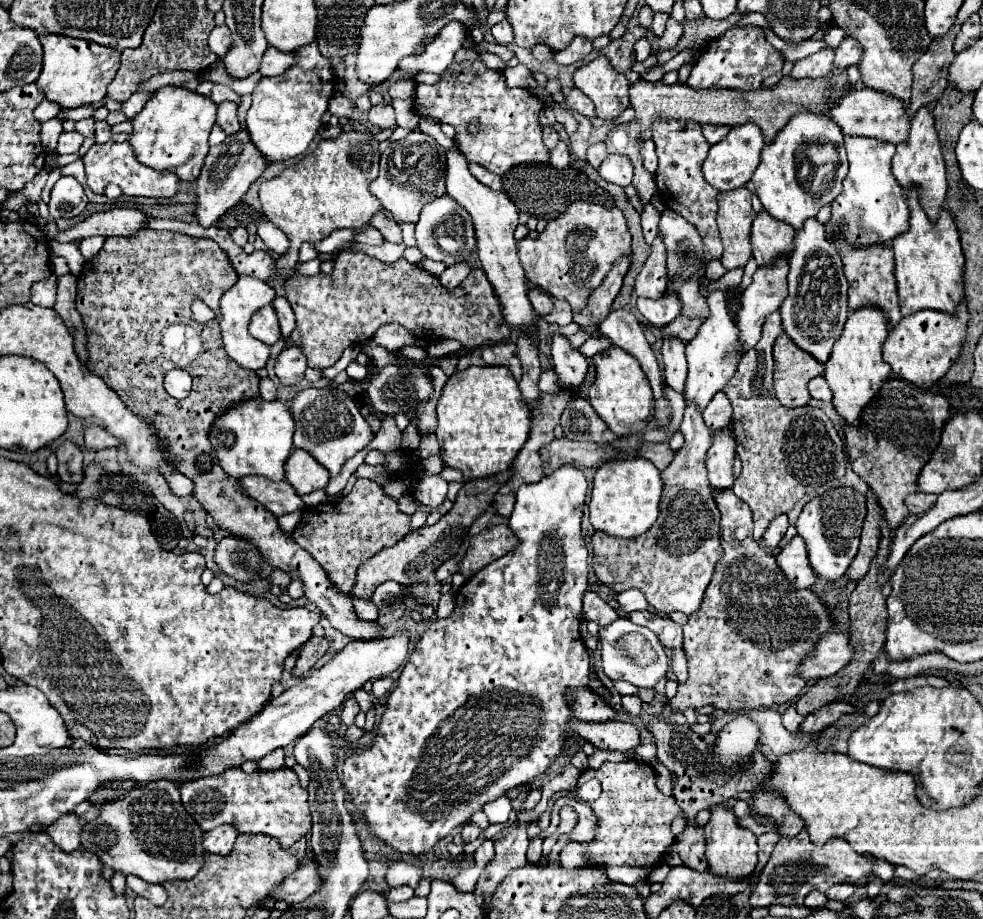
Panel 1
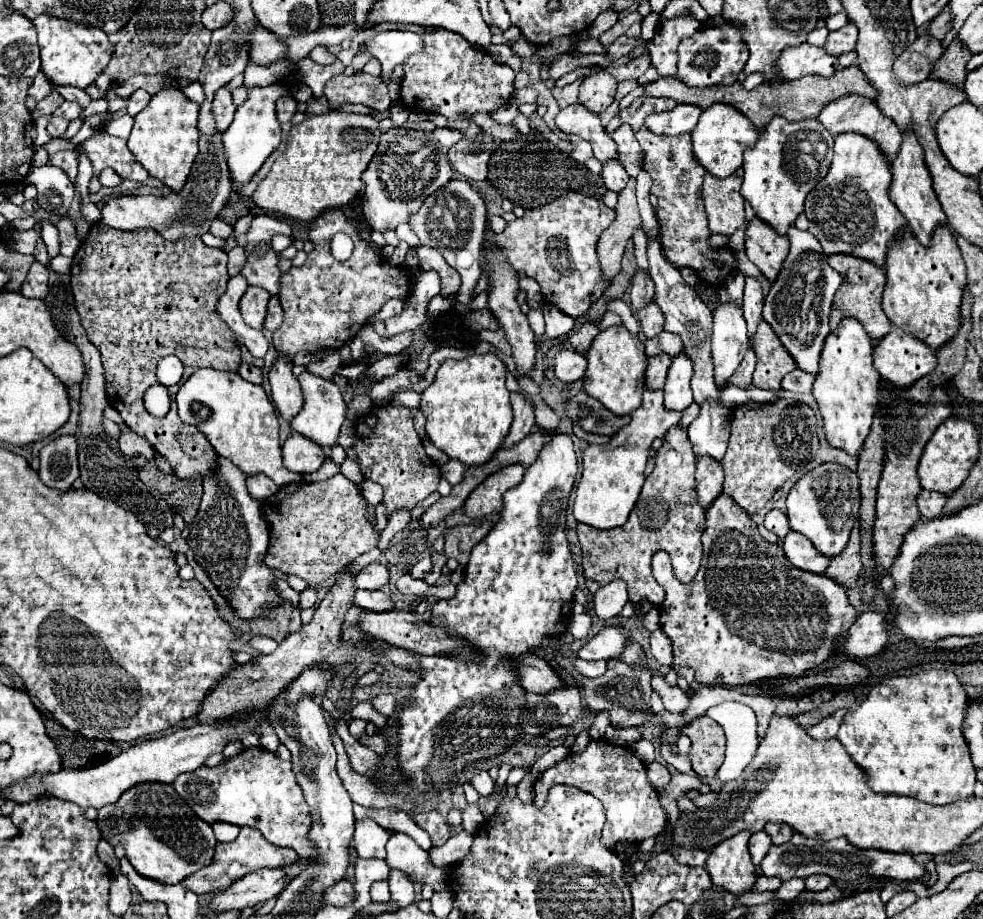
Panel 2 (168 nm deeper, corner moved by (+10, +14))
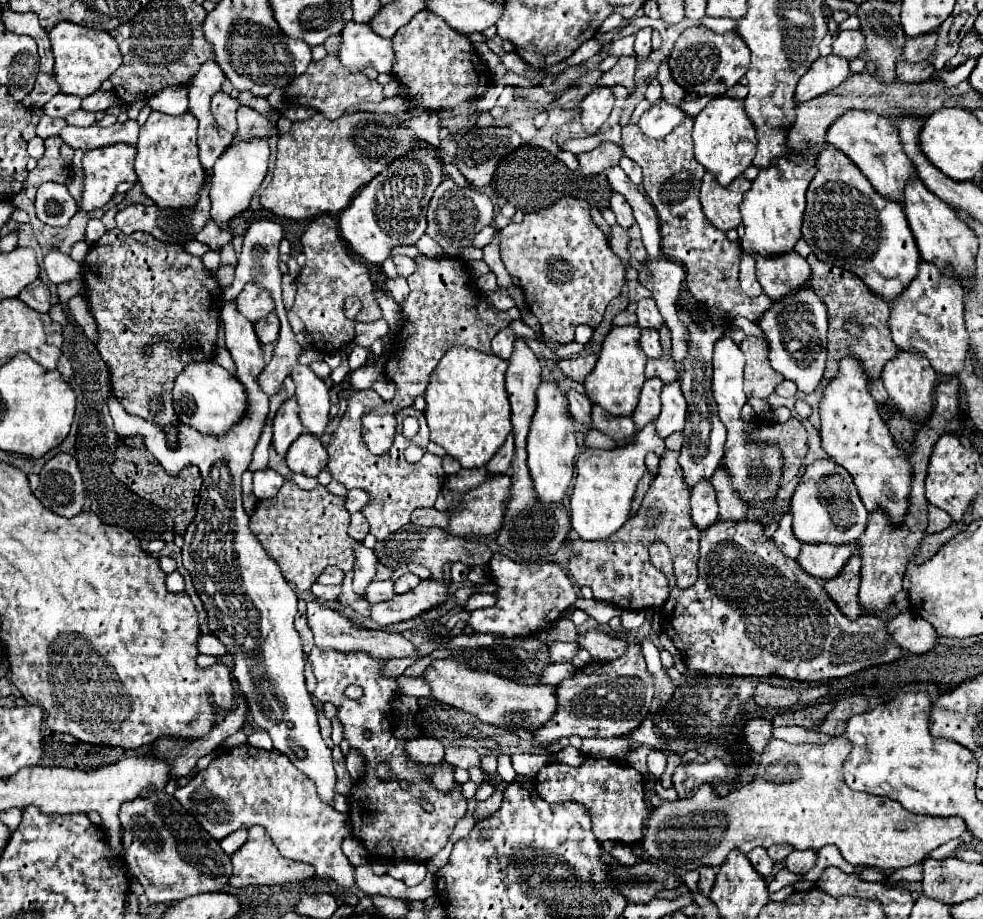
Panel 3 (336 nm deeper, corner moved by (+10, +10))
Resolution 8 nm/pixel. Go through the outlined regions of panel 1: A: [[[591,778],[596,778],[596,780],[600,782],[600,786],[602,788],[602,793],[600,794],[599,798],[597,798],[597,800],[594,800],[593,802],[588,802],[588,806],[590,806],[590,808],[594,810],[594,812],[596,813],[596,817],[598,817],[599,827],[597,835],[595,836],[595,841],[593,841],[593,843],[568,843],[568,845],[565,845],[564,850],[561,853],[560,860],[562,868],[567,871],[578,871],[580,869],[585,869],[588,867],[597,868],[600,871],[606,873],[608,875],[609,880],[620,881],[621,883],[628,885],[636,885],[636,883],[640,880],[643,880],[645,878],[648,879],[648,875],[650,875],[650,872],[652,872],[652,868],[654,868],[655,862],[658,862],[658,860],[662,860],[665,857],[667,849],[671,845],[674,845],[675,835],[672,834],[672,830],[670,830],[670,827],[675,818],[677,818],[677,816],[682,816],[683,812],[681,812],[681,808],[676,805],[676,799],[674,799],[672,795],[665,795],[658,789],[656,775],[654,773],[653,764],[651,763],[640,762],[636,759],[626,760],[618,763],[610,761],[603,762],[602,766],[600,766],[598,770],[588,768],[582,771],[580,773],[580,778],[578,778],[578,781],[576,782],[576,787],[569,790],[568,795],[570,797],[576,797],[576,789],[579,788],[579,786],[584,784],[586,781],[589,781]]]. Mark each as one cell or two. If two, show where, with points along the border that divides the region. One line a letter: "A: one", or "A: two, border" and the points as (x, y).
A: one

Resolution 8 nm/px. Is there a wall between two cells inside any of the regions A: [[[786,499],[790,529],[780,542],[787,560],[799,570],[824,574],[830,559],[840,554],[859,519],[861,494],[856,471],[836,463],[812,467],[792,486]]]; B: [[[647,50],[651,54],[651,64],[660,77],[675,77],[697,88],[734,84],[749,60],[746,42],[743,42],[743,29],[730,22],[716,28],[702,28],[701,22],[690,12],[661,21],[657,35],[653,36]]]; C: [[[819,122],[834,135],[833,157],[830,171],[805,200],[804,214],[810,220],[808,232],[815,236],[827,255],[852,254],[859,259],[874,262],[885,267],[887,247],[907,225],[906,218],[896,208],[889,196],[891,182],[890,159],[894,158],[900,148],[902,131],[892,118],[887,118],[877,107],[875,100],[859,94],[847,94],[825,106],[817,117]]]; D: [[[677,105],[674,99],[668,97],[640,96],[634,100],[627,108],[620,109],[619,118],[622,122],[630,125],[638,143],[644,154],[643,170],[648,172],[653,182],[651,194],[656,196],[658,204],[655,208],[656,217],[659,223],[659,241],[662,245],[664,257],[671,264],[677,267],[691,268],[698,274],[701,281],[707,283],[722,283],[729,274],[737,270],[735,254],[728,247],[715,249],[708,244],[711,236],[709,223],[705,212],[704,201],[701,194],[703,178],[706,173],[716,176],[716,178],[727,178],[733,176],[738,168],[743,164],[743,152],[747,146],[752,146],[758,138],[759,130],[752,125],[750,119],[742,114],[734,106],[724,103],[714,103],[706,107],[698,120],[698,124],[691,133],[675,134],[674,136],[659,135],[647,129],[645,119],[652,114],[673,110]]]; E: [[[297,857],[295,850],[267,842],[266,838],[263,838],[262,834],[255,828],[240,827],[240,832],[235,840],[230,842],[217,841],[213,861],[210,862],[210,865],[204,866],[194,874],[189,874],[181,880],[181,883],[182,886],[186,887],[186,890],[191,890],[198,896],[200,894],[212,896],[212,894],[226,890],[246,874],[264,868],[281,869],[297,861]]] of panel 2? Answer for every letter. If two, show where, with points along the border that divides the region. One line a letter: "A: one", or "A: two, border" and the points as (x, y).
A: two, border (791, 530), (793, 529), (801, 533), (822, 554), (831, 558)
B: two, border (701, 28), (685, 36), (677, 45), (675, 76)
C: two, border (834, 135), (846, 131), (866, 135), (876, 142), (889, 159)
D: two, border (691, 133), (692, 154), (707, 172)
E: one

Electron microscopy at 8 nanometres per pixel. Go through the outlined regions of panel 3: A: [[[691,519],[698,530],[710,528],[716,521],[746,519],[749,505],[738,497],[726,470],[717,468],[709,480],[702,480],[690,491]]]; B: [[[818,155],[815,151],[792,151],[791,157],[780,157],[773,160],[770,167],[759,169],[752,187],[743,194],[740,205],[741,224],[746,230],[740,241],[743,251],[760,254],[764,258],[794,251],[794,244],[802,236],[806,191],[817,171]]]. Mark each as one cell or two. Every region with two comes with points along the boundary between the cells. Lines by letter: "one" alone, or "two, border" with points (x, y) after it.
A: two, border (709, 480), (717, 503), (719, 518)
B: one

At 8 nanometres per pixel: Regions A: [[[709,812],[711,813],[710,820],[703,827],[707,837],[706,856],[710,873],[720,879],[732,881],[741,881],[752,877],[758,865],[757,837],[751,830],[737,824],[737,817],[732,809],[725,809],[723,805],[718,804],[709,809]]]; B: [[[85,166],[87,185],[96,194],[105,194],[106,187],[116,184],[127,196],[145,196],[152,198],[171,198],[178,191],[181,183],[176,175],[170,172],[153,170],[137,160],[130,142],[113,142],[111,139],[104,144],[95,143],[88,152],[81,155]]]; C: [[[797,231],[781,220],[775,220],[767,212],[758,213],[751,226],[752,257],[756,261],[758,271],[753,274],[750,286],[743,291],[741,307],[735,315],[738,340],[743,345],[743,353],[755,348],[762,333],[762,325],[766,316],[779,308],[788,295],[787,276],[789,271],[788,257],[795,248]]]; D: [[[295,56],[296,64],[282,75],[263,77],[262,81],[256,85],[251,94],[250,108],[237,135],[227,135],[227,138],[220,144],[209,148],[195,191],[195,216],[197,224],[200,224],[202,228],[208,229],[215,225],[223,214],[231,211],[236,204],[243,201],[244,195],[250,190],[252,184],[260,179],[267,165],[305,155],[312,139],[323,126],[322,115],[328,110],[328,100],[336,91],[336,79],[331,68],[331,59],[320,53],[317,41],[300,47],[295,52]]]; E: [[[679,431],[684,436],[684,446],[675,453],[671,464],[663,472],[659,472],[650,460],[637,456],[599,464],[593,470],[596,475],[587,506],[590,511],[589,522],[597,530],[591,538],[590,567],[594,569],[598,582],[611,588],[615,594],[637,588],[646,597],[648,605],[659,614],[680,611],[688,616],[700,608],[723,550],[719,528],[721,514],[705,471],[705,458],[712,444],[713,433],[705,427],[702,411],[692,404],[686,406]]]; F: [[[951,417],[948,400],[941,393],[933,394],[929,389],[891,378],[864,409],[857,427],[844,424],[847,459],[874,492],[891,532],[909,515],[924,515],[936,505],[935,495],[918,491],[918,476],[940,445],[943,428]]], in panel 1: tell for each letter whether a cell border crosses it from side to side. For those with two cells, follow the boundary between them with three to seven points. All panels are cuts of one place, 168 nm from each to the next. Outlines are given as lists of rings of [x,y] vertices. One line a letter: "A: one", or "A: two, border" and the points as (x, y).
A: one
B: one
C: two, border (787, 258), (780, 258), (772, 266), (758, 267)
D: two, border (242, 125), (252, 146), (267, 164)
E: two, border (661, 472), (659, 511), (648, 529), (630, 538), (597, 531)
F: two, border (918, 491), (910, 494), (904, 500), (905, 506), (911, 514)

